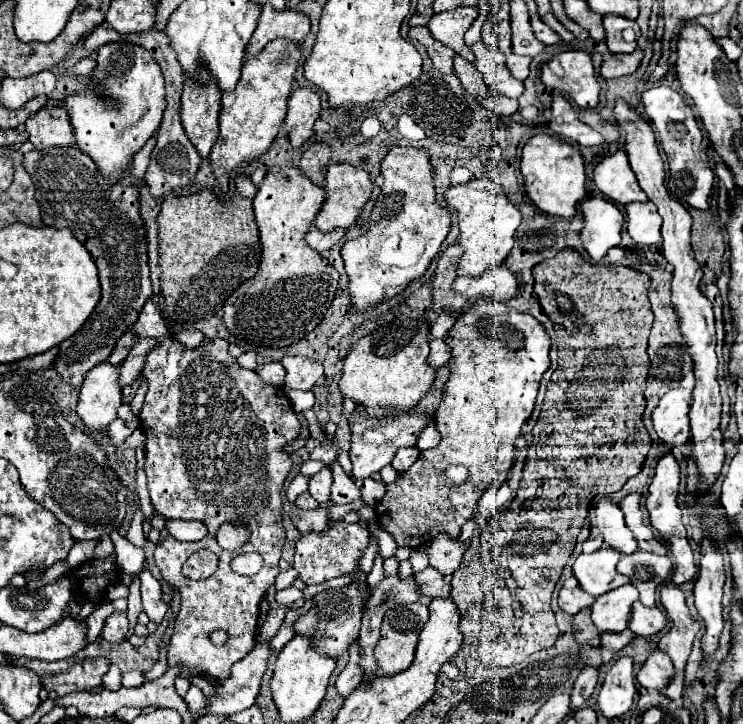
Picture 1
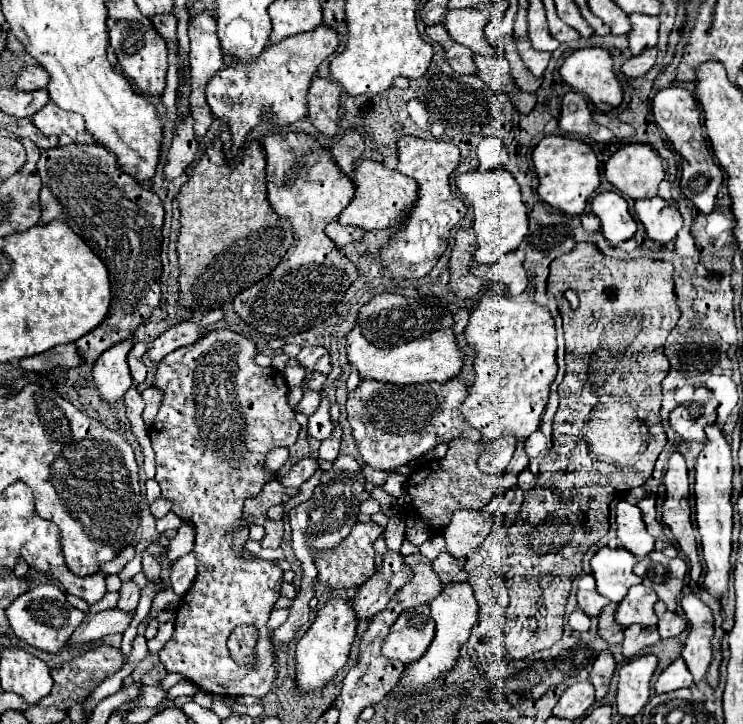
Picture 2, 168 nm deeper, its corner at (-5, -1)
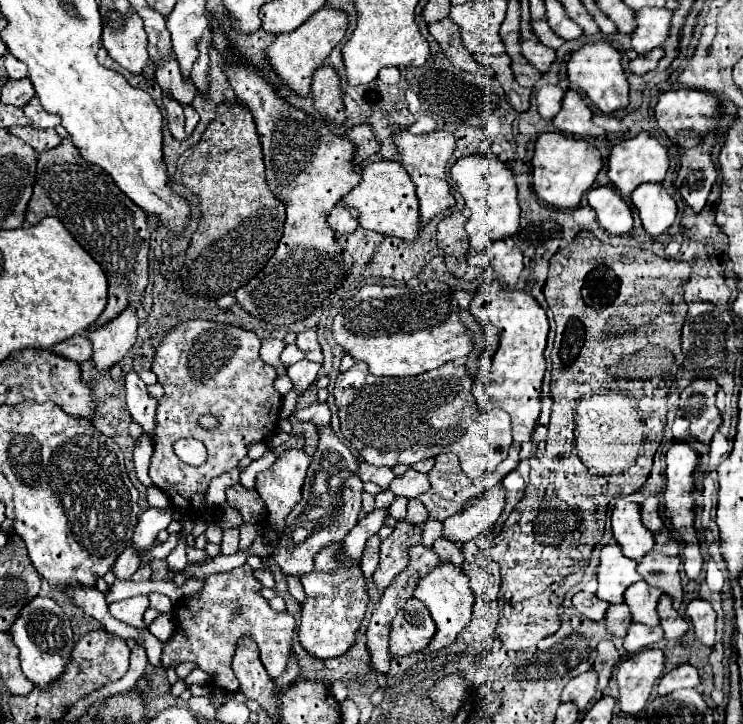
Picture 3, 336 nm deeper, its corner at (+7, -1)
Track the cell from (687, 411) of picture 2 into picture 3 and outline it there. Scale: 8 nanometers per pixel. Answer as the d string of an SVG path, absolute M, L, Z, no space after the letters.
M698 378L698 382L700 382L700 392L694 392L698 394L698 412L692 414L690 432L702 444L710 444L714 432L722 424L720 410L716 408L716 388L718 386L716 382L706 380L706 378Z

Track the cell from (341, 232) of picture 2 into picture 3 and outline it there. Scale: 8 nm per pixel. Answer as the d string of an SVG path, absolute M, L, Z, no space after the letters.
M340 202L330 210L328 224L334 228L334 232L338 236L350 234L358 228L358 216L360 216L360 212L356 212L356 208L348 208L344 202Z

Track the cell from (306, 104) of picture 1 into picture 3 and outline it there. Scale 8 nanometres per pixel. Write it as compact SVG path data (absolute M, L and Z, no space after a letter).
M324 64L316 70L314 82L312 82L312 98L314 98L314 108L324 118L330 118L336 124L342 124L346 120L340 76L332 66Z

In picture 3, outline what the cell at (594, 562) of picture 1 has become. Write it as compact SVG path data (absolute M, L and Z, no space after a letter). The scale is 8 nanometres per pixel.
M616 542L604 546L598 566L598 598L610 604L622 604L624 590L642 580L636 566L638 562L626 558Z

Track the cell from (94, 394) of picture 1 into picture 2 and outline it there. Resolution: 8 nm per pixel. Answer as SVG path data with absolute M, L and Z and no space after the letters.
M126 340L108 348L92 368L96 390L100 398L104 398L104 402L108 404L120 402L126 390L132 386L132 376L126 364L126 354L132 348L132 344L134 340Z

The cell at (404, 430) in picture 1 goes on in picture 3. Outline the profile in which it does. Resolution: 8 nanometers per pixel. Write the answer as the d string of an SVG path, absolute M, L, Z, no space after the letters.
M356 362L348 372L338 374L334 396L340 416L340 430L346 440L352 442L354 450L366 458L372 466L396 466L406 464L412 466L424 458L434 458L442 452L454 452L460 458L464 474L476 478L484 474L488 468L494 470L506 456L512 444L512 428L510 416L502 408L492 410L492 414L482 414L476 398L472 396L474 378L468 374L464 364L448 362L436 370L412 376L412 378L380 378L368 372L368 364Z

